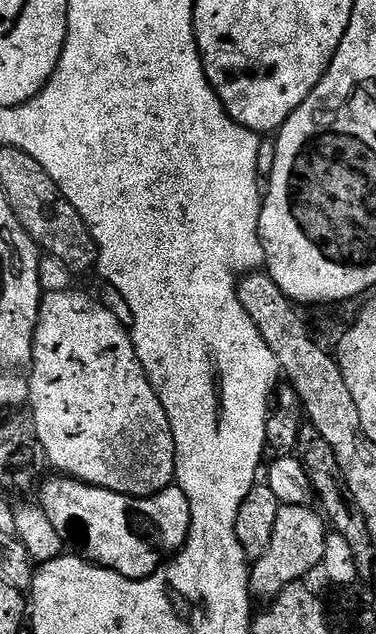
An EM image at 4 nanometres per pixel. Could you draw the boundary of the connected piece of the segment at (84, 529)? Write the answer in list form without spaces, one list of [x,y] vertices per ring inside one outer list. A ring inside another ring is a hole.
[[[56,478],[60,479],[43,480],[39,488],[41,491],[38,503],[43,507],[46,517],[50,517],[50,525],[58,529],[58,537],[62,537],[65,544],[81,559],[87,559],[98,567],[117,571],[127,579],[144,579],[162,566],[169,553],[181,550],[188,542],[188,530],[192,524],[190,501],[186,501],[184,490],[178,485],[170,486],[148,499],[135,499],[132,495],[119,495],[110,489],[81,483],[79,479]]]

